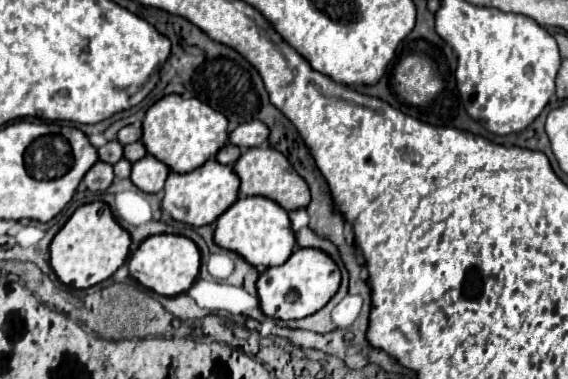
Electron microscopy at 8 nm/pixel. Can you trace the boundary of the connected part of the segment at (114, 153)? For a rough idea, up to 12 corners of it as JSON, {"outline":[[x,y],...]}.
{"outline":[[110,141],[98,149],[100,161],[114,165],[124,157],[124,147]]}

